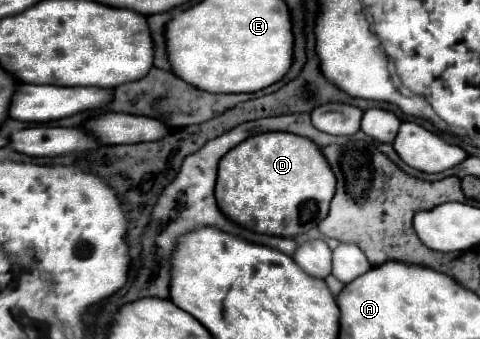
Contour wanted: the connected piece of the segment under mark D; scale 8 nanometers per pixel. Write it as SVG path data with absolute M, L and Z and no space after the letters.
M291 132L255 134L219 160L215 196L227 218L259 234L297 236L317 226L329 212L335 176L311 138Z

